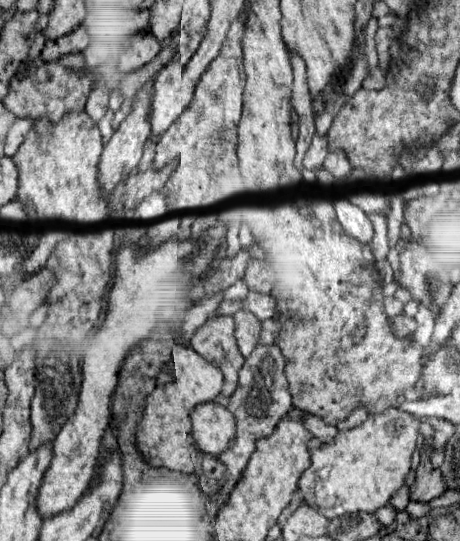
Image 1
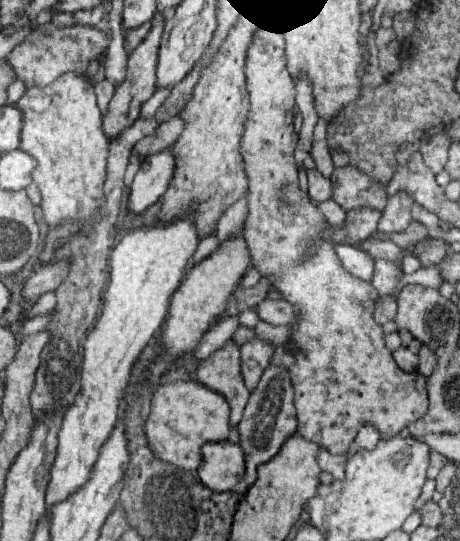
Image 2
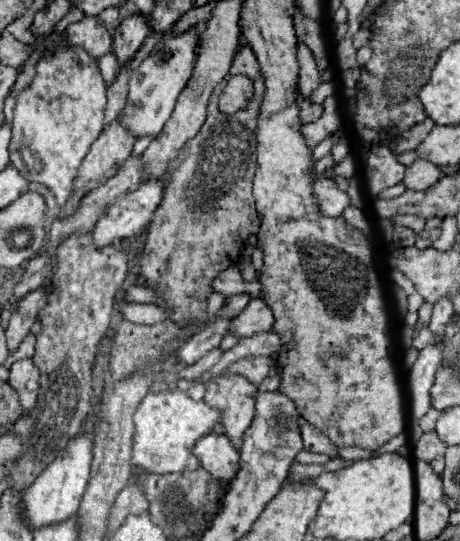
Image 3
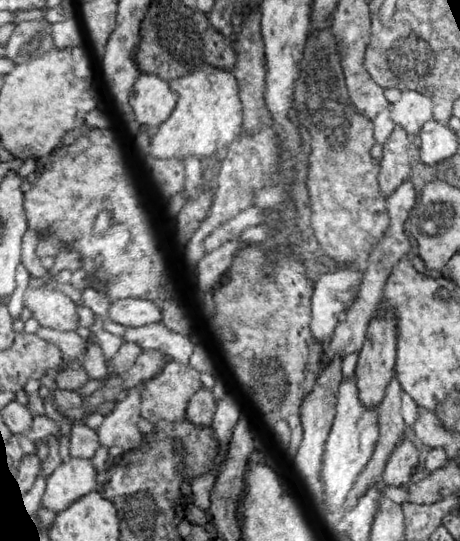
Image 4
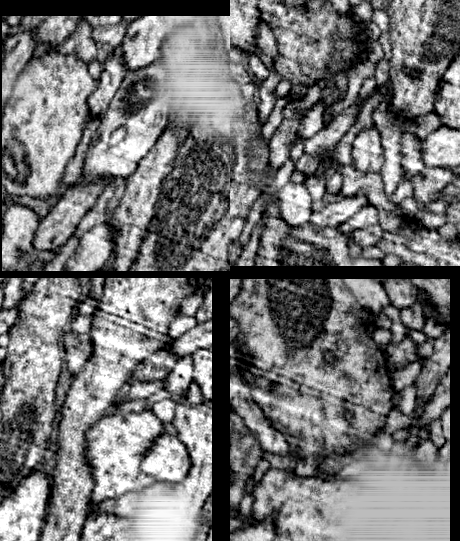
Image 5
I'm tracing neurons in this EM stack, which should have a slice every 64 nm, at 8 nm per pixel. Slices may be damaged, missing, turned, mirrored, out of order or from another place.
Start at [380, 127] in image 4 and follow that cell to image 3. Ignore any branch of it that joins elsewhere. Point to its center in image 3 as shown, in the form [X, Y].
[27, 349]

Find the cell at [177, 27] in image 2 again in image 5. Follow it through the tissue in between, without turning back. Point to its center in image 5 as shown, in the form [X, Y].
[137, 116]

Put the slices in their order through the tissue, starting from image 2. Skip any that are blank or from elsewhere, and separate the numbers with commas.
2, 1, 4, 3, 5

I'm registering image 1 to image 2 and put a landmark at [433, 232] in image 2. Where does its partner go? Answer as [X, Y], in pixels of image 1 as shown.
[429, 192]

